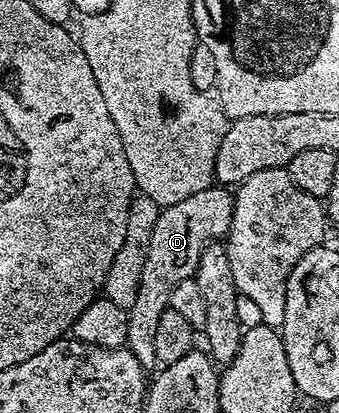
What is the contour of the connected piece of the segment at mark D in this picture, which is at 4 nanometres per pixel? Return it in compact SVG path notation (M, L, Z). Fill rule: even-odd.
M211 186L184 198L184 202L176 202L172 206L161 209L156 218L156 226L152 226L152 238L148 242L148 254L144 257L144 270L140 270L140 290L136 290L136 302L127 311L128 334L125 347L136 354L143 368L150 370L156 364L156 322L160 322L160 314L170 307L172 286L191 279L200 260L200 254L207 244L218 242L225 237L230 228L232 210L234 209L234 193L226 186Z

